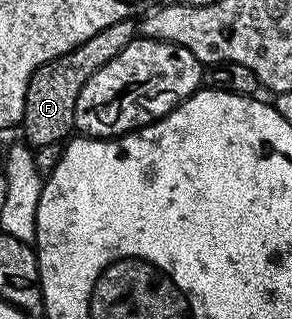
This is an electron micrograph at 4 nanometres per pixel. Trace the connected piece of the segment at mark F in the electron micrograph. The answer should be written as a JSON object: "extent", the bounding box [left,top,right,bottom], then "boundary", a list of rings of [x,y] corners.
{"extent":[21,19,137,149],"boundary":[[[134,19],[113,22],[113,26],[98,29],[81,46],[53,58],[43,64],[33,73],[27,83],[25,106],[21,129],[27,137],[26,143],[32,149],[40,148],[46,144],[58,144],[66,141],[75,128],[75,111],[77,110],[77,94],[81,94],[81,86],[105,62],[109,62],[118,52],[125,50],[125,46],[137,39],[137,24]]]}

